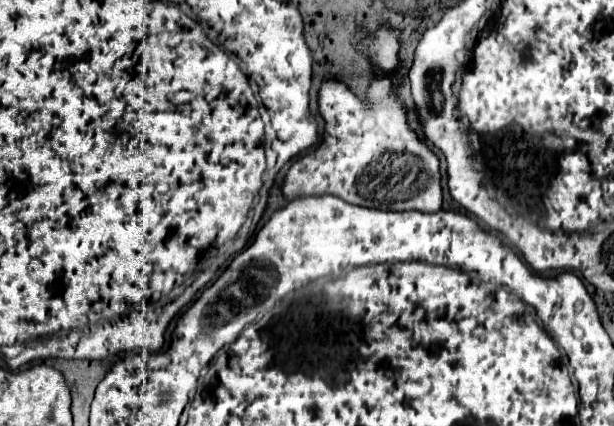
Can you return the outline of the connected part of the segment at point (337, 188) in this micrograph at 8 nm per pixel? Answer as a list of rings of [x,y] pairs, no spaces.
[[[376,77],[366,99],[358,99],[344,83],[328,81],[320,89],[320,113],[326,121],[324,139],[318,149],[300,157],[286,173],[286,183],[282,187],[284,195],[292,201],[306,195],[336,195],[352,205],[392,209],[392,211],[424,211],[434,213],[442,207],[442,187],[440,187],[440,161],[438,157],[416,137],[416,133],[406,125],[402,101],[392,95],[392,85],[384,77]]]

